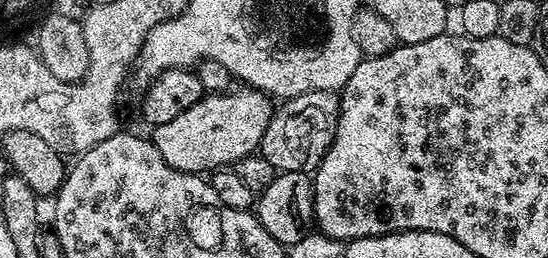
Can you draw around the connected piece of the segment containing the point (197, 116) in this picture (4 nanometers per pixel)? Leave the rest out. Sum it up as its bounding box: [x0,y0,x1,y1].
[150,86,274,174]

